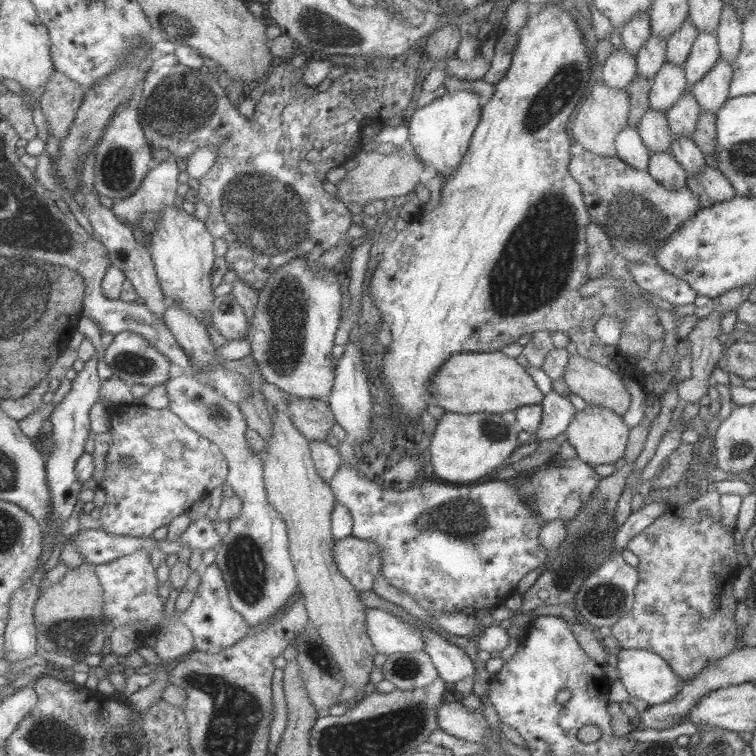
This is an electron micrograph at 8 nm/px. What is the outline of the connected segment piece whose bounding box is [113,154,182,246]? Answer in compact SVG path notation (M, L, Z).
M172 154L167 161L155 164L150 171L142 188L134 196L114 204L114 211L122 221L134 226L134 233L137 234L140 242L151 246L153 242L147 243L145 235L150 235L148 230L142 226L142 217L148 212L162 212L166 207L174 205L178 200L178 188L180 184L180 160Z

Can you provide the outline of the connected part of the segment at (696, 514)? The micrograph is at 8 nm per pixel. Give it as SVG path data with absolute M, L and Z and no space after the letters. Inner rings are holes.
M710 490L710 494L704 493L684 508L677 502L654 524L634 536L627 546L639 558L635 604L630 613L622 615L610 626L611 635L617 638L622 649L646 649L665 658L683 680L694 677L710 662L723 659L741 644L741 626L734 618L739 602L734 597L733 584L741 570L734 545L735 530L724 527L721 520L721 496L716 490ZM703 509L708 514L701 514ZM650 537L656 537L654 544L649 541Z

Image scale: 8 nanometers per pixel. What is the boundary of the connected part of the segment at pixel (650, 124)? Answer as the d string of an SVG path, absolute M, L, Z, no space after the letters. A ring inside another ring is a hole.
M649 109L642 116L637 128L642 141L652 154L660 153L660 151L672 152L672 139L675 135L669 128L665 112Z

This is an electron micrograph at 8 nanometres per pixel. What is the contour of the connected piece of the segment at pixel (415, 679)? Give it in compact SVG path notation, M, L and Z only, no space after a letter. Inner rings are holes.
M416 650L416 652L398 652L398 654L389 655L388 661L384 665L384 676L393 682L396 688L410 691L430 686L441 674L438 665L428 651Z

